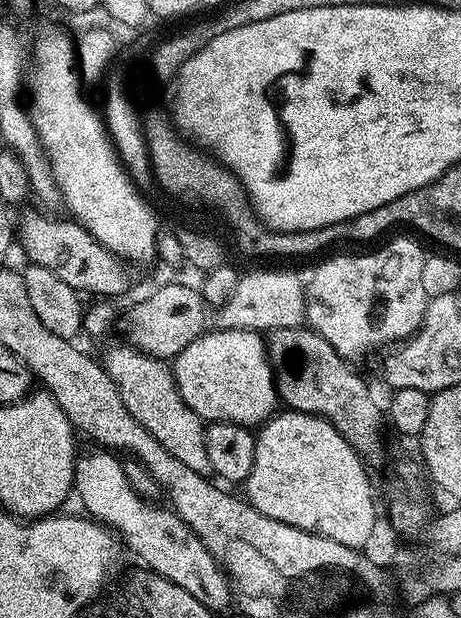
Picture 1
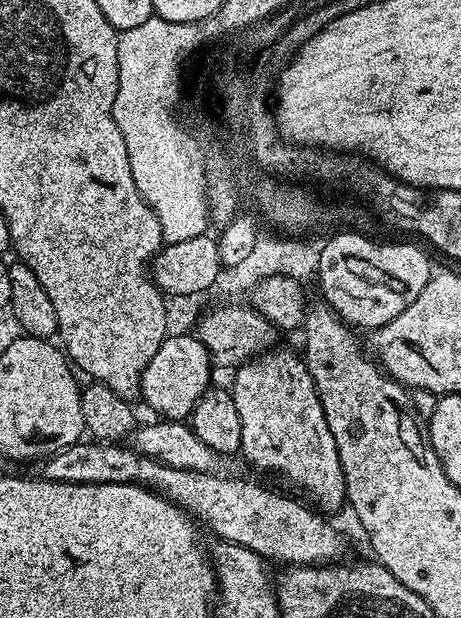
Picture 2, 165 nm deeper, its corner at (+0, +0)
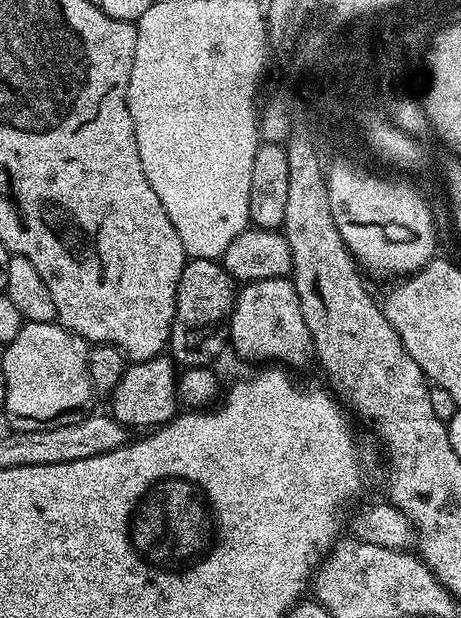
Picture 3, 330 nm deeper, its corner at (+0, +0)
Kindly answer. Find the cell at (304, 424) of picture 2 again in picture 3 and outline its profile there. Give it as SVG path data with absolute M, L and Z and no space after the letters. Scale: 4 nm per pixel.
M283 276L247 281L236 293L226 332L230 337L230 348L244 360L279 362L296 369L302 367L313 355L312 335L306 326L306 318L302 318L298 290L291 279Z

